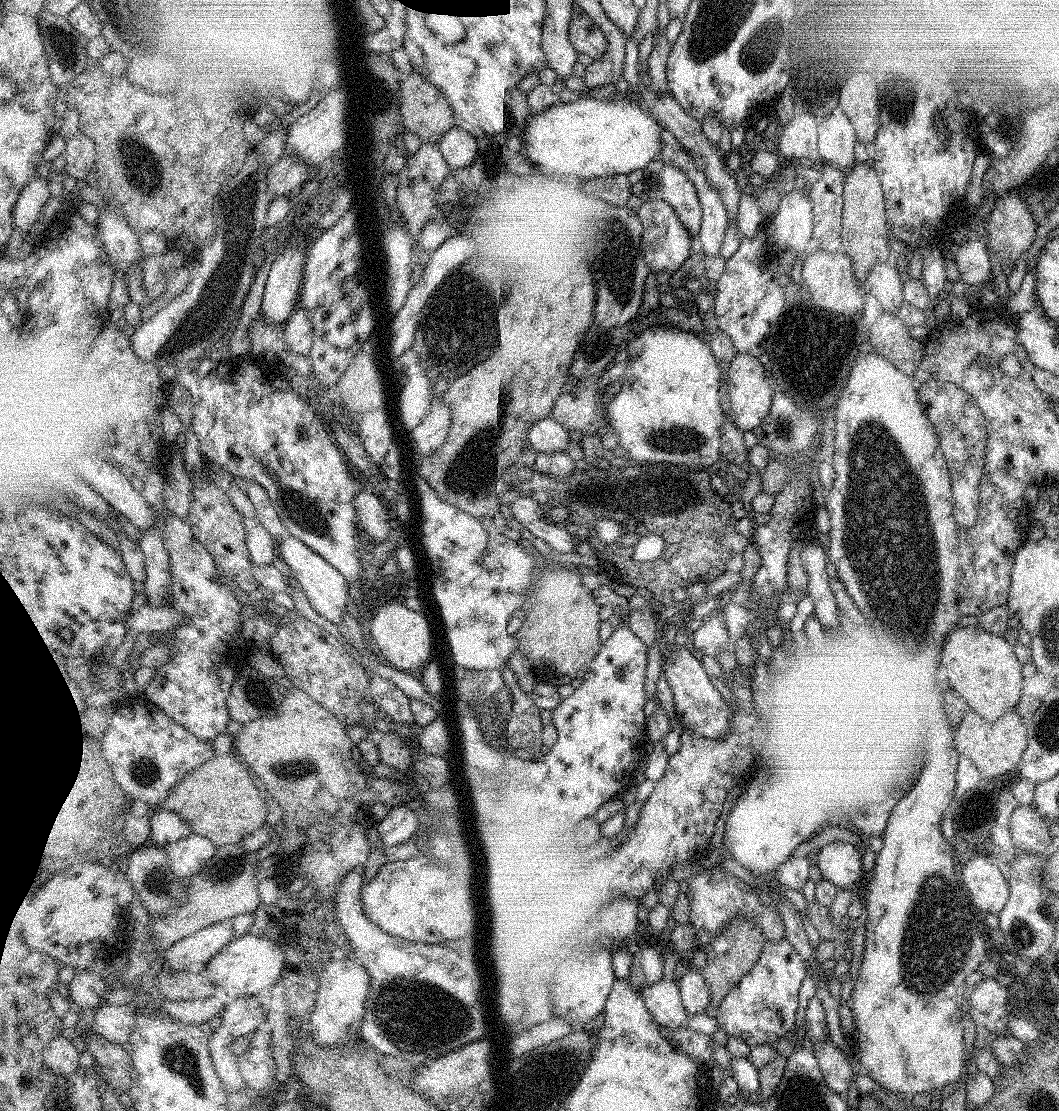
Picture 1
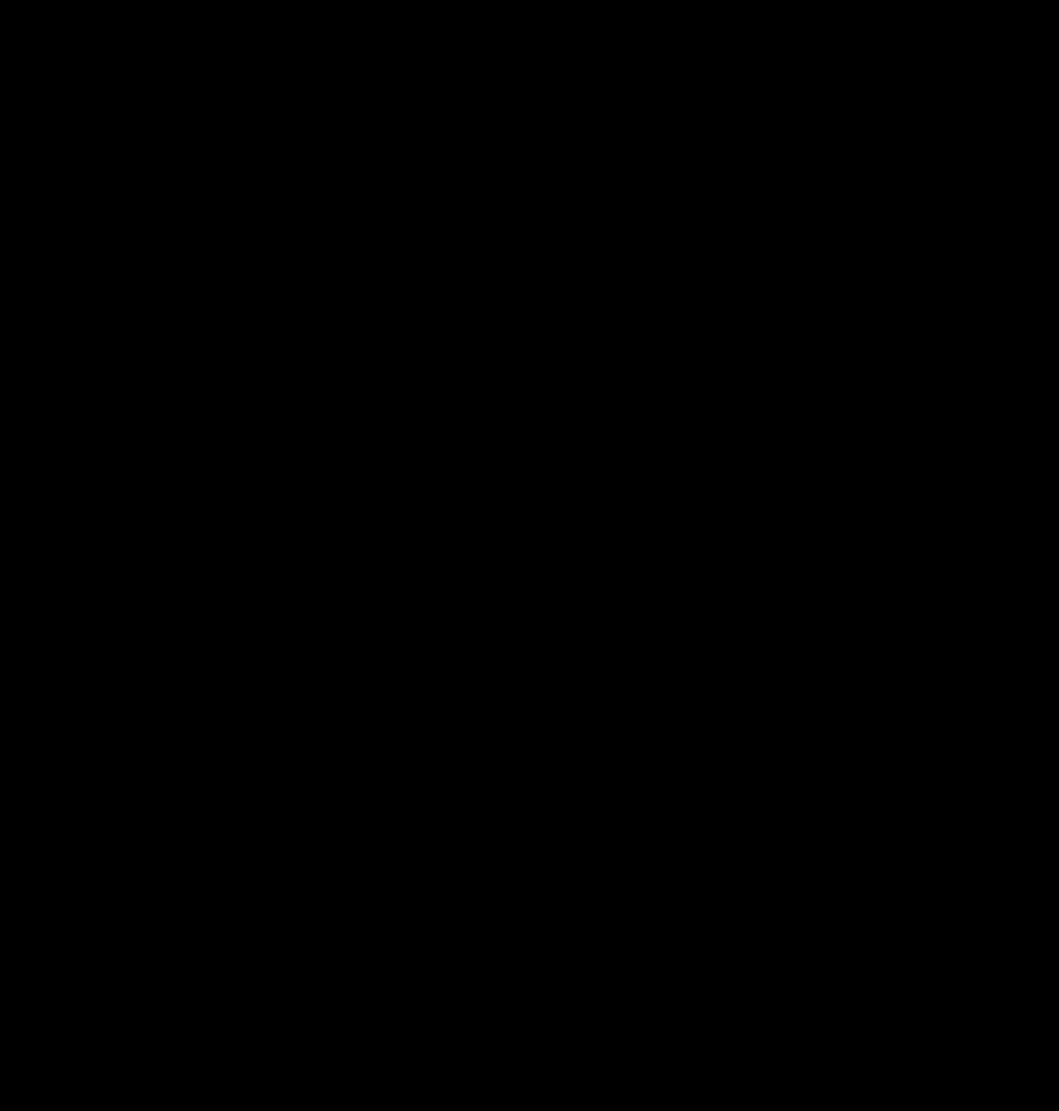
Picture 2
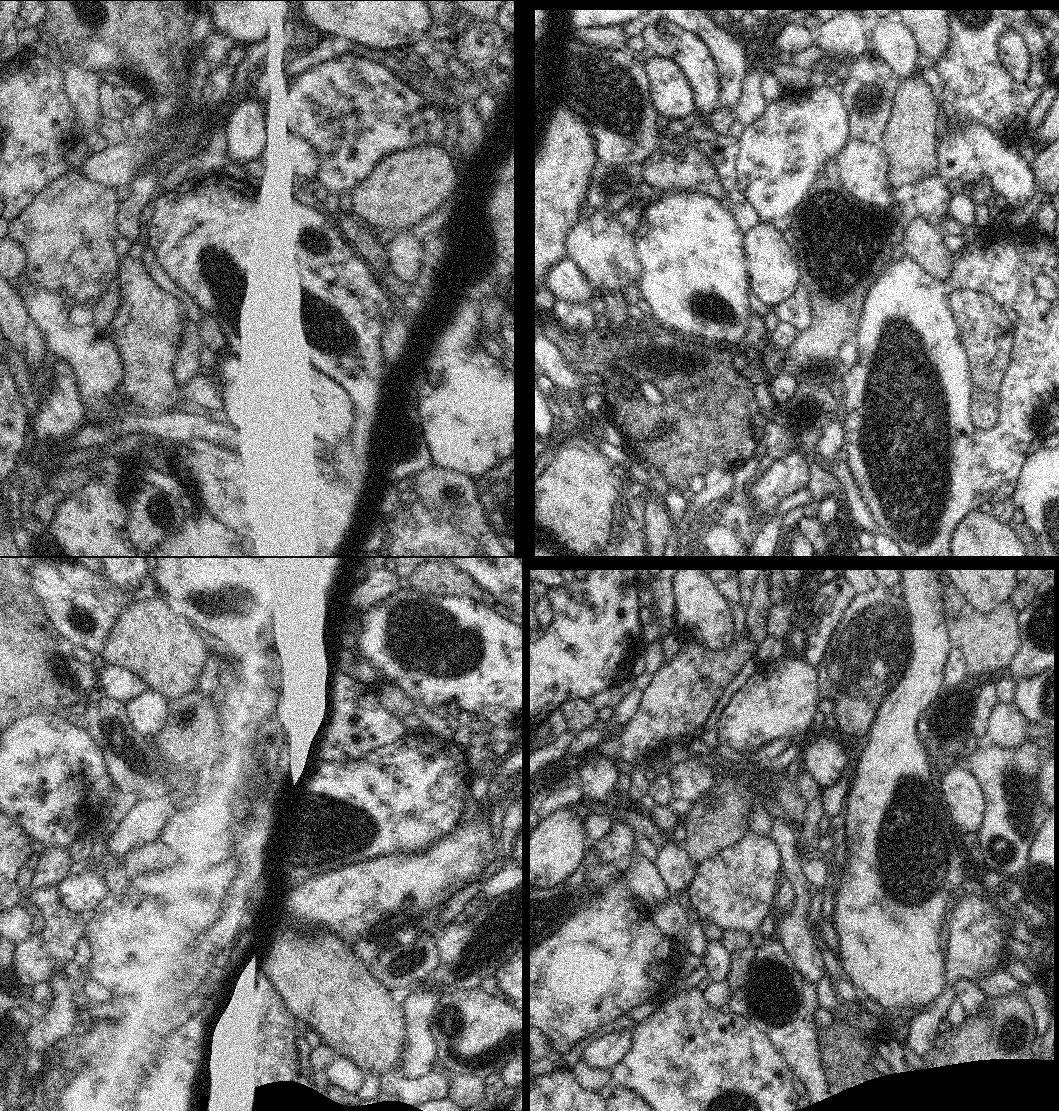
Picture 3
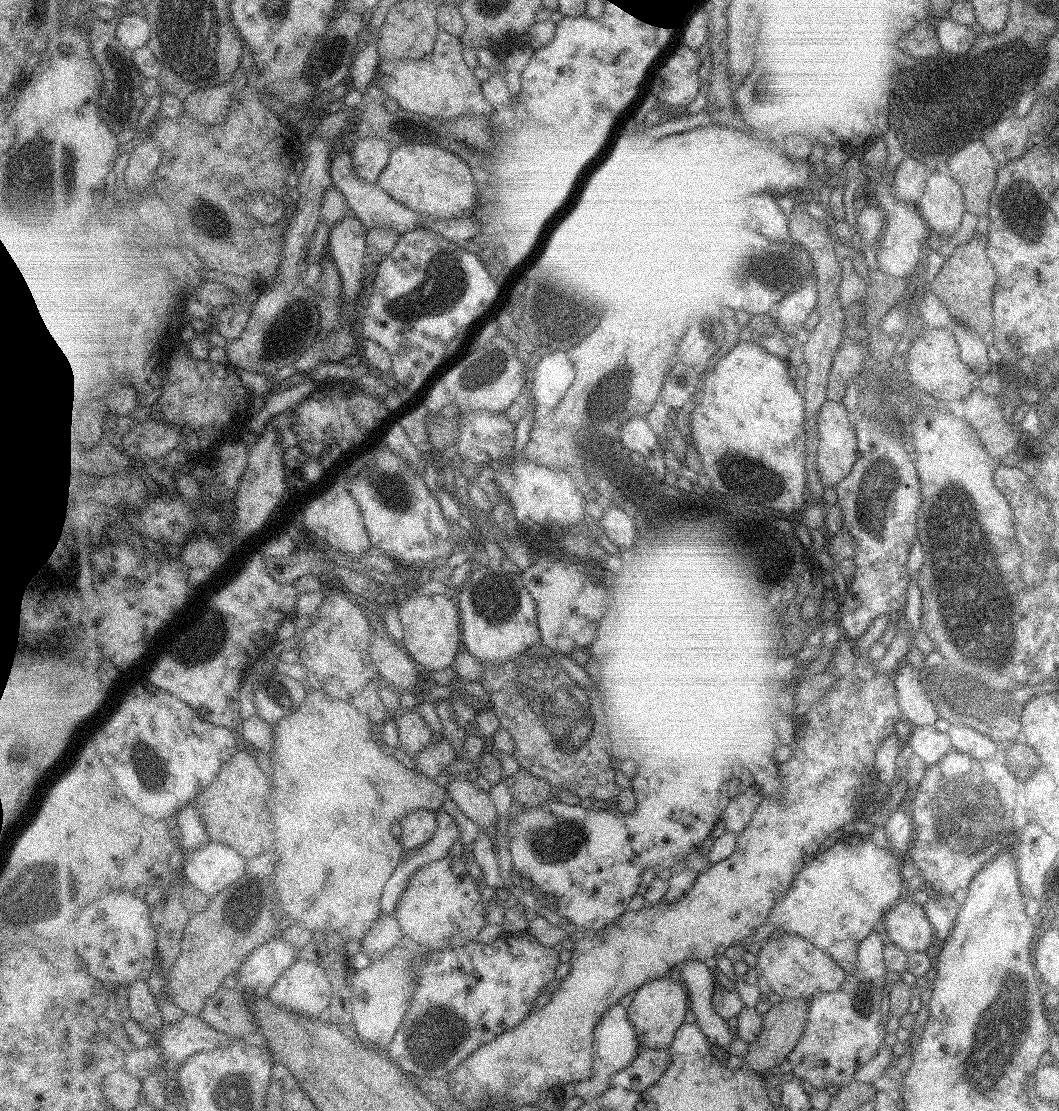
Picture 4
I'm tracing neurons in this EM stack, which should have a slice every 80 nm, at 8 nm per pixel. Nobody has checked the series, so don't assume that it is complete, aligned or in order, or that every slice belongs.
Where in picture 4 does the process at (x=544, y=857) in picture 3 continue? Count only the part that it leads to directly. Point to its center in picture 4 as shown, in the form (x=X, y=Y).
(x=658, y=1010)

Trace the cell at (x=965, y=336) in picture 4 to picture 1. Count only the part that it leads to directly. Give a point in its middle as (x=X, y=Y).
(x=884, y=282)

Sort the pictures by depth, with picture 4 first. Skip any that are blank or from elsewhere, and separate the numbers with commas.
4, 1, 3

